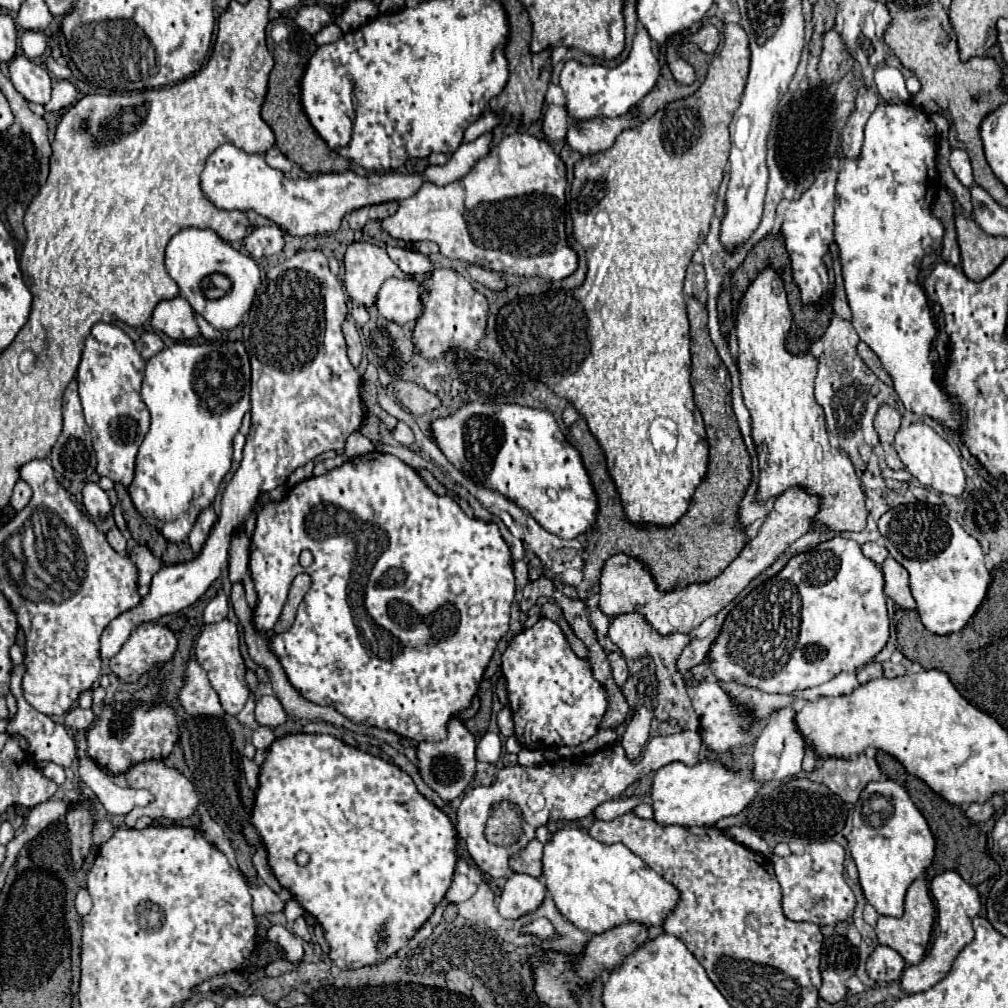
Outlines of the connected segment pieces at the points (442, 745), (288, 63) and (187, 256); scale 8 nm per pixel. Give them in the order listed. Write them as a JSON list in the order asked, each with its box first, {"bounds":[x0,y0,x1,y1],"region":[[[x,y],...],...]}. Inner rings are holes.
[{"bounds":[416,718,476,802],"region":[[[452,718],[448,722],[448,736],[440,742],[420,742],[416,746],[416,766],[418,772],[422,776],[422,780],[426,782],[428,788],[432,788],[444,802],[452,802],[454,798],[458,798],[474,780],[476,774],[476,758],[474,758],[474,750],[476,750],[476,738],[468,732],[468,728]]]},{"bounds":[262,20,350,174],"region":[[[286,20],[286,24],[292,26],[288,40],[282,44],[276,44],[272,50],[274,68],[270,72],[268,94],[262,104],[262,118],[276,136],[276,148],[288,160],[296,162],[304,172],[308,172],[308,174],[312,174],[314,170],[316,172],[344,172],[350,166],[348,160],[344,160],[336,152],[328,150],[326,142],[318,136],[318,132],[308,122],[308,118],[302,110],[302,104],[300,104],[300,78],[304,74],[306,62],[310,60],[310,56],[314,54],[314,50],[318,46],[314,44],[312,36],[306,34],[302,28],[296,28],[296,24],[292,20]]]},{"bounds":[165,228,260,330],"region":[[[186,228],[172,236],[165,250],[165,267],[170,278],[178,284],[180,294],[184,294],[184,300],[188,300],[188,304],[194,308],[194,312],[204,316],[206,322],[218,330],[232,330],[240,324],[244,312],[250,310],[256,286],[260,284],[258,264],[250,256],[232,248],[232,244],[220,240],[218,234],[214,234],[212,230]],[[212,274],[226,276],[232,282],[230,292],[214,298],[214,290],[210,290],[214,286],[208,286]]]}]

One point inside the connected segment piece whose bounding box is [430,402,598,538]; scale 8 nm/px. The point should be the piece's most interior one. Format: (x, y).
(519, 452)

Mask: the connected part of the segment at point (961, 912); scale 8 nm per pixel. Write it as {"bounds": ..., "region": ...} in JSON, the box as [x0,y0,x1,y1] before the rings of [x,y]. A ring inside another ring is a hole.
{"bounds":[900,872,980,994],"region":[[[942,872],[938,874],[932,884],[930,884],[930,894],[932,900],[936,904],[938,910],[938,928],[940,932],[936,934],[936,938],[932,940],[930,952],[924,956],[924,960],[916,966],[906,966],[900,978],[900,988],[906,994],[916,994],[916,992],[924,992],[928,988],[932,988],[936,982],[940,982],[948,970],[952,968],[954,958],[958,956],[958,952],[974,938],[974,930],[972,930],[972,918],[980,912],[980,896],[978,892],[966,884],[958,872]]]}

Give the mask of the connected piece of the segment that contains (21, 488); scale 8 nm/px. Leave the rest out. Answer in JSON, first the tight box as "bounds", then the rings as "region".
{"bounds":[10,480,32,510],"region":[[[18,480],[10,498],[10,506],[14,510],[22,510],[30,502],[30,498],[32,498],[32,488],[24,480]]]}

